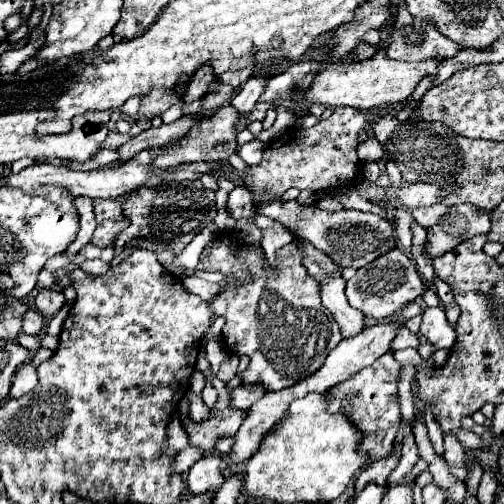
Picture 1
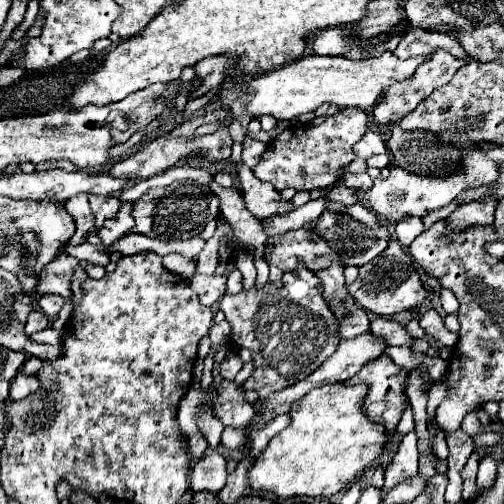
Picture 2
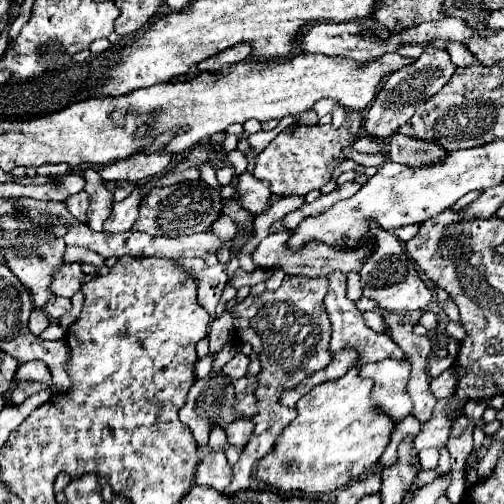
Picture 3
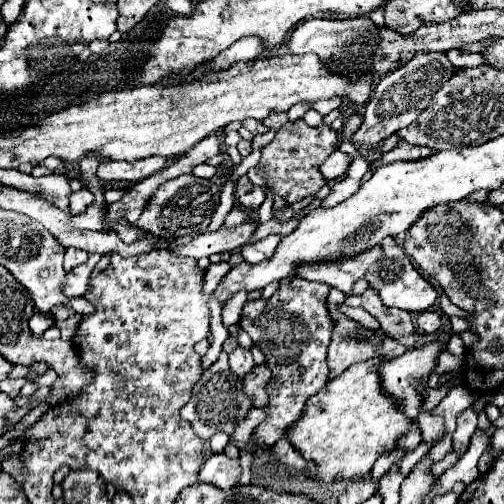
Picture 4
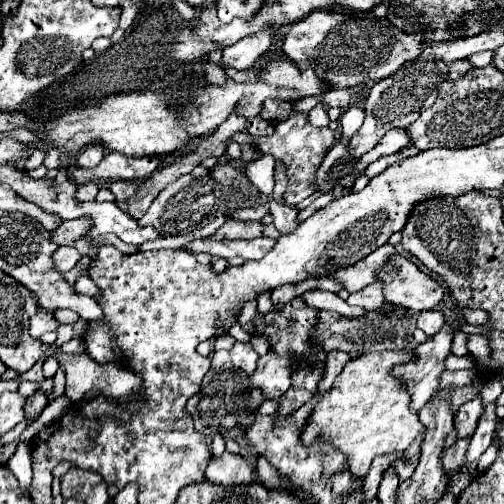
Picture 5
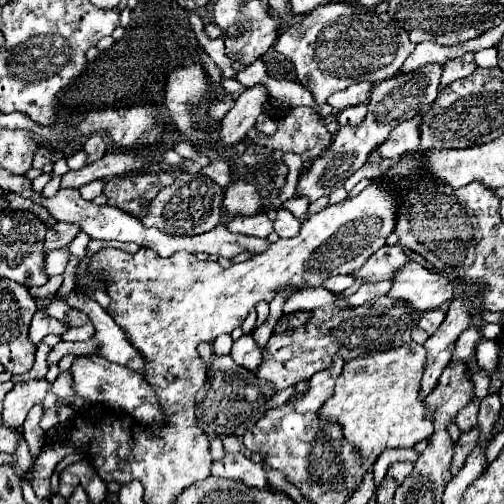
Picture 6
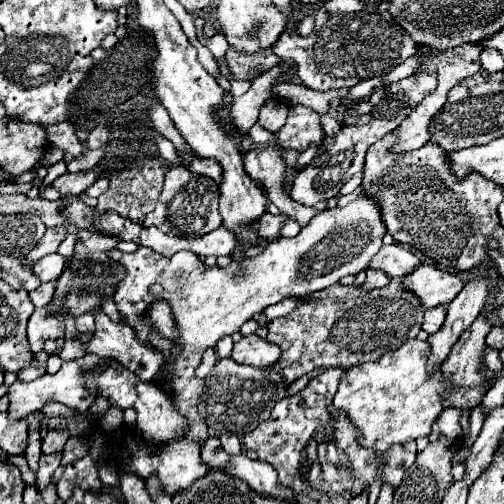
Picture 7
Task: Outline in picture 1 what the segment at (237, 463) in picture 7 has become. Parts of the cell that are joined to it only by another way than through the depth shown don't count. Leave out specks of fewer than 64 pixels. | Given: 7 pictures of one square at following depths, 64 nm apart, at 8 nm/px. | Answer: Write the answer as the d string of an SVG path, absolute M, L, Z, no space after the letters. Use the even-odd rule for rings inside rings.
M212 452L204 454L190 470L186 478L186 486L190 494L200 494L206 490L218 490L220 484L224 482L224 476L220 474L220 460L222 456Z

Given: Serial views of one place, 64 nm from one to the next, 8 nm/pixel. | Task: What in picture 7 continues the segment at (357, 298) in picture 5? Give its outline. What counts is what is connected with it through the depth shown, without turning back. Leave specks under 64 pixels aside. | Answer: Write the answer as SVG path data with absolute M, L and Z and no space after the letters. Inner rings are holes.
M370 270L370 272L366 272L366 274L368 274L368 278L366 278L364 286L362 286L364 292L376 290L376 288L384 288L384 286L390 284L390 278L386 278L380 270Z

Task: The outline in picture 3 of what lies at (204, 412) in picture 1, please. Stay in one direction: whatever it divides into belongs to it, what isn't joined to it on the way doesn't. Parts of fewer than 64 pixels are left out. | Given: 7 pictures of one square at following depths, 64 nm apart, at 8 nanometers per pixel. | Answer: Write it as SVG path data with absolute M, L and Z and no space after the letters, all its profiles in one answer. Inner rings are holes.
M212 426L210 428L210 450L222 450L224 446L226 446L226 432L224 432L224 428L220 428L220 426Z

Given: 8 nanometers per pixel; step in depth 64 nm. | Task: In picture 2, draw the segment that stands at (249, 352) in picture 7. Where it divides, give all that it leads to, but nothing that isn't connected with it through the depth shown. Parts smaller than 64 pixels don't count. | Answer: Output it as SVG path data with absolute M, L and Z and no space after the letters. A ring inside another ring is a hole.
M234 354L234 356L228 356L224 362L222 362L222 370L220 370L220 376L226 378L226 380L234 380L234 376L238 374L238 370L242 368L242 360Z

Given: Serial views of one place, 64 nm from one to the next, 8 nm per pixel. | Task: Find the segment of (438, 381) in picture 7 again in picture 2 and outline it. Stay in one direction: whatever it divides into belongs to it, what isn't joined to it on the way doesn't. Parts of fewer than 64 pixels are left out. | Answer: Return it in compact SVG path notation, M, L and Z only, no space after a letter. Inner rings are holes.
M340 382L324 388L314 388L304 398L296 400L296 404L292 404L290 408L292 422L270 440L270 444L264 448L260 456L254 458L248 472L248 486L256 492L268 492L278 498L330 498L342 492L366 468L370 468L384 450L384 426L372 424L372 420L362 412L364 396L366 388L362 384L346 386L344 382Z

